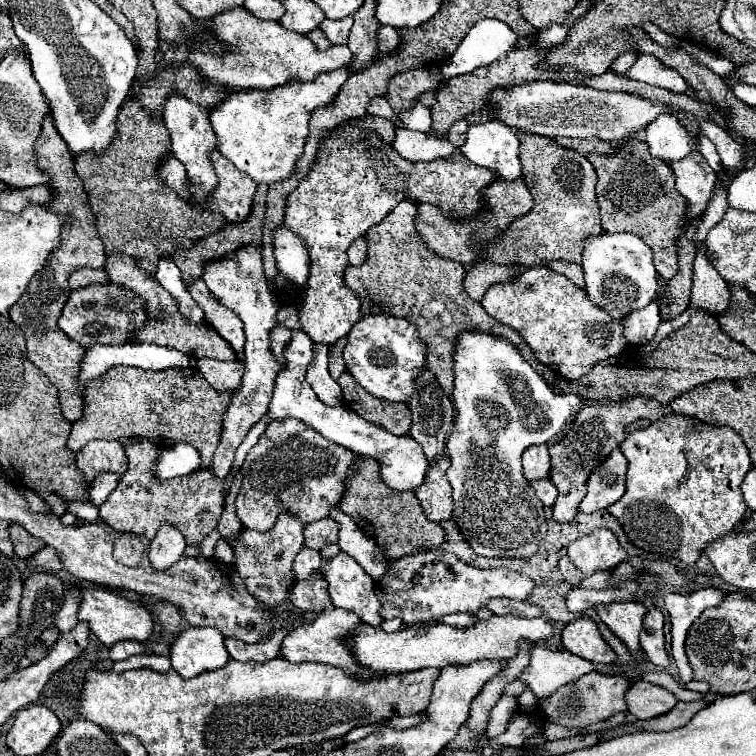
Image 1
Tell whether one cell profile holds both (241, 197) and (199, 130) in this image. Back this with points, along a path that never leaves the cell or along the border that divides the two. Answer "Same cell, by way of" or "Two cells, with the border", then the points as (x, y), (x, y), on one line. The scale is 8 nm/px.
Two cells, with the border (204, 206), (207, 196), (217, 185), (217, 175), (209, 160), (209, 154), (216, 149)

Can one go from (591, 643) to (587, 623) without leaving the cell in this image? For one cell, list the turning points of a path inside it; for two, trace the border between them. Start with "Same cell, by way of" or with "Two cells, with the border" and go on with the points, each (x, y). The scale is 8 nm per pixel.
Same cell, by way of (592, 634)

